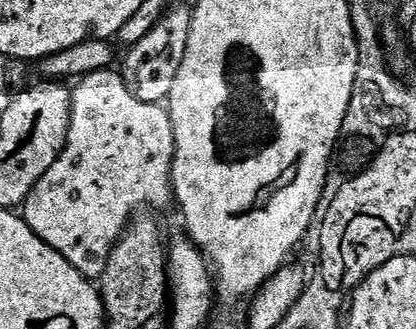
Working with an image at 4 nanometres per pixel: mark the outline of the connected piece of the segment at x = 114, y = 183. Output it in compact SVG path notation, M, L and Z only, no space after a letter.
M114 69L86 74L78 79L71 96L71 123L65 148L57 156L53 168L37 180L21 207L21 216L29 228L49 248L53 248L77 272L89 280L103 277L103 269L115 242L123 235L132 218L143 205L163 210L172 205L171 161L175 155L175 133L171 115L160 103L142 102L129 92L122 73Z

